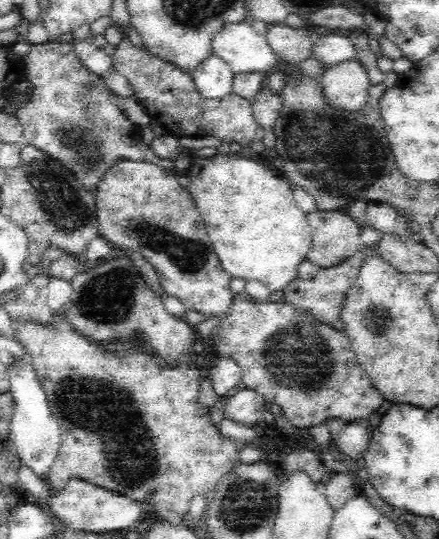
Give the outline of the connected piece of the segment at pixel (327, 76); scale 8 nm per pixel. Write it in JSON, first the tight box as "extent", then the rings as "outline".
{"extent":[320,60,372,112],"outline":[[[350,60],[328,68],[322,74],[320,84],[326,104],[346,112],[358,112],[368,102],[372,88],[368,72],[360,60]]]}

